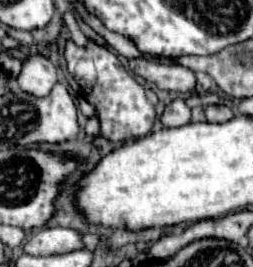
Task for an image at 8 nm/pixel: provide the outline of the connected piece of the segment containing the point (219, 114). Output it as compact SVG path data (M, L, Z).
M208 105L206 107L206 121L208 123L226 123L232 117L234 115L232 115L230 107L226 107L226 105Z

